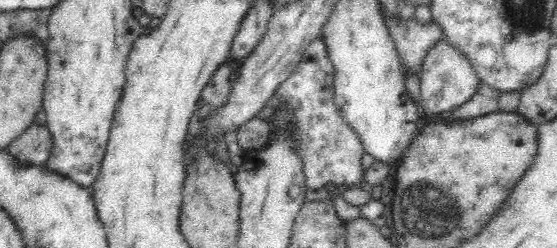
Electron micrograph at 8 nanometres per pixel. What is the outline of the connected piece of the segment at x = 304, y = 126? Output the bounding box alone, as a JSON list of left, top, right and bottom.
[259,37,364,190]

